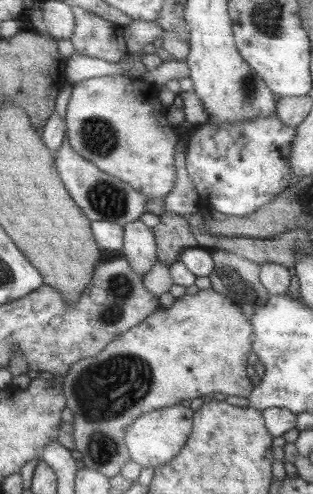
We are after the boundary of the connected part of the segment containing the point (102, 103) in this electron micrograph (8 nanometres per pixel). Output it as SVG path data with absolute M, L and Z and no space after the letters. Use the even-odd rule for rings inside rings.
M103 75L91 77L72 85L71 94L65 109L65 138L69 146L79 156L88 159L105 174L115 175L146 199L163 198L172 189L174 173L174 146L178 126L166 120L168 106L158 101L159 89L153 84L138 78L124 75Z

